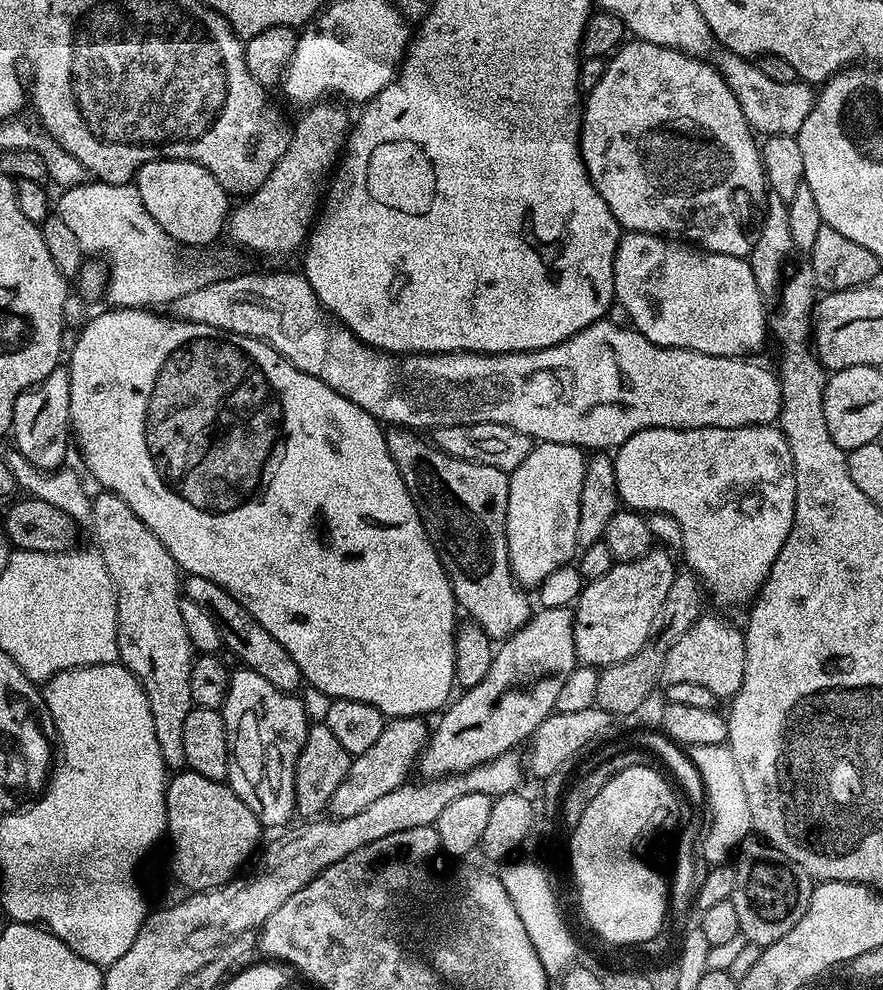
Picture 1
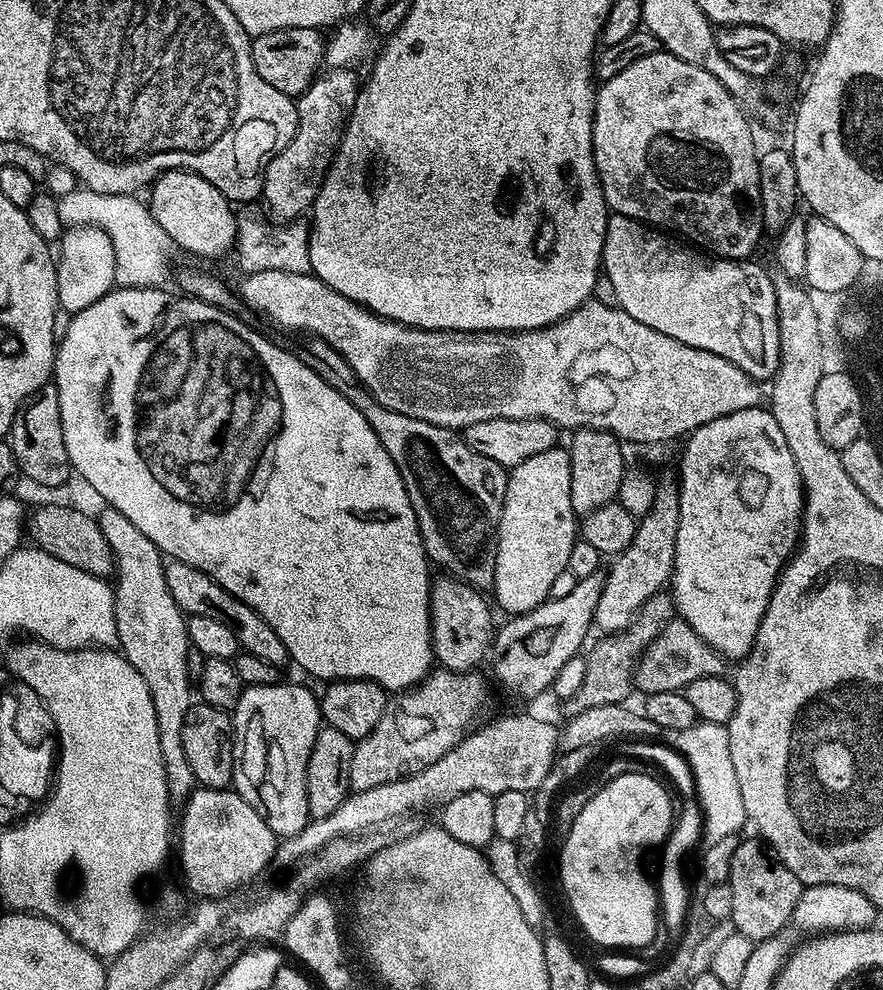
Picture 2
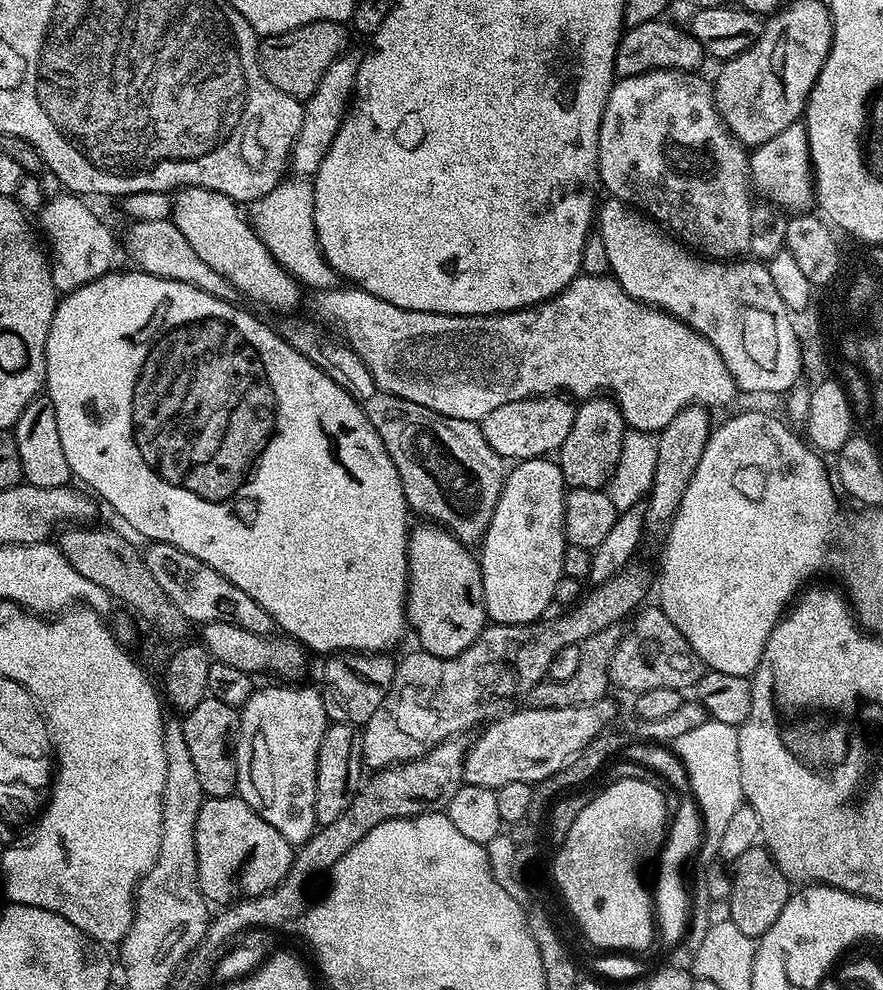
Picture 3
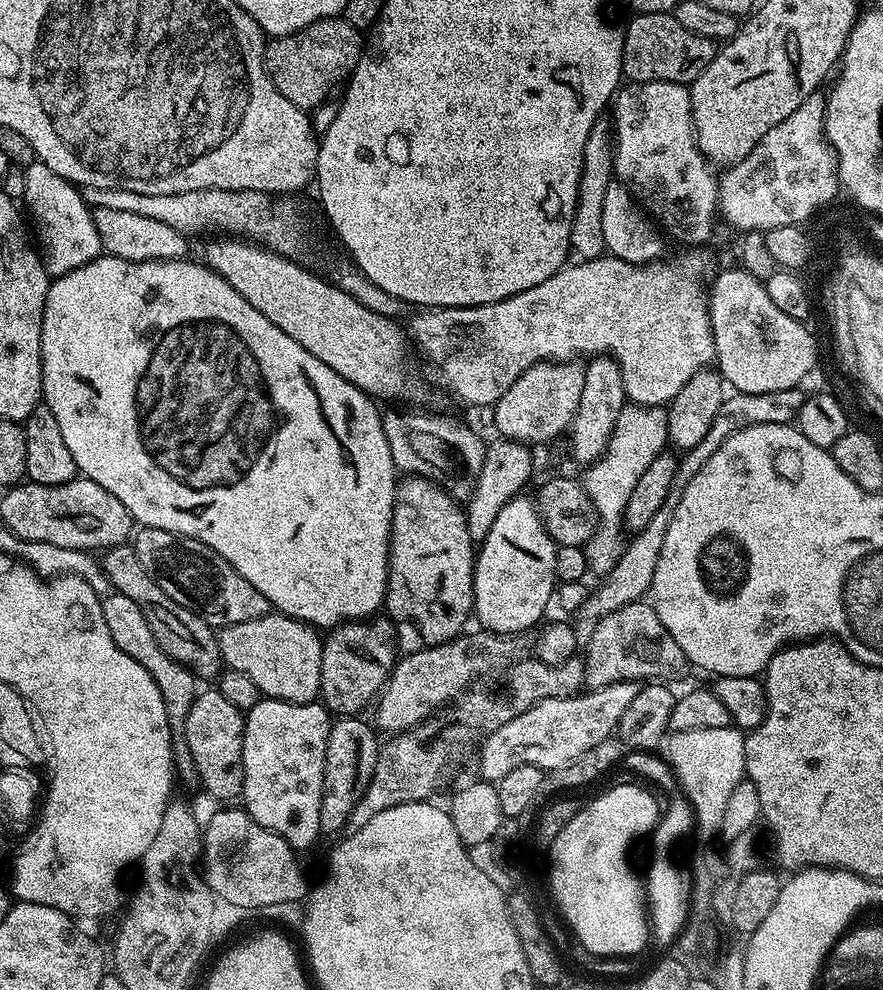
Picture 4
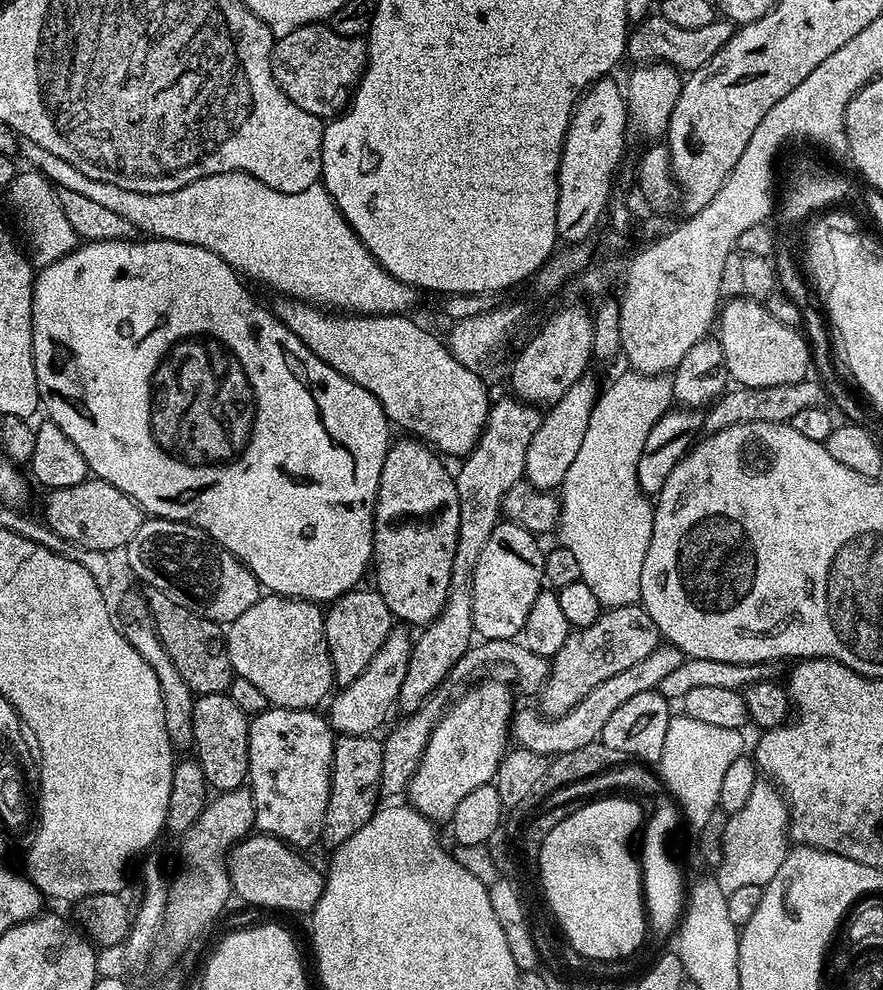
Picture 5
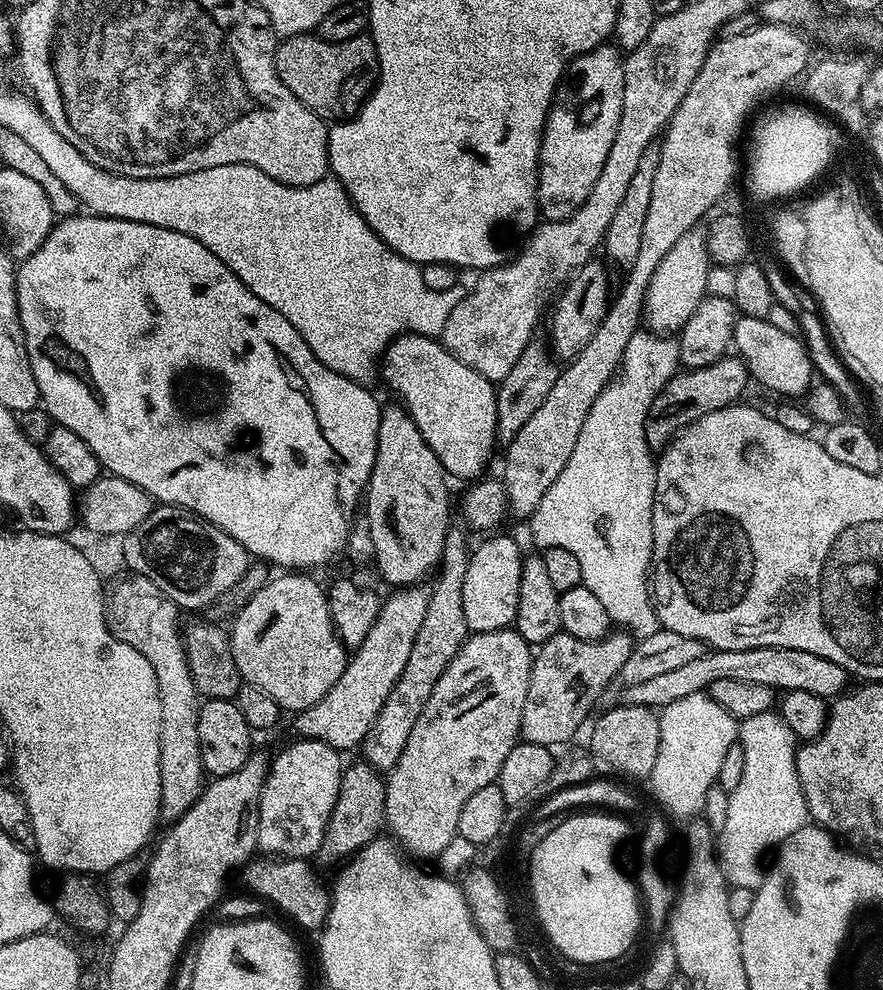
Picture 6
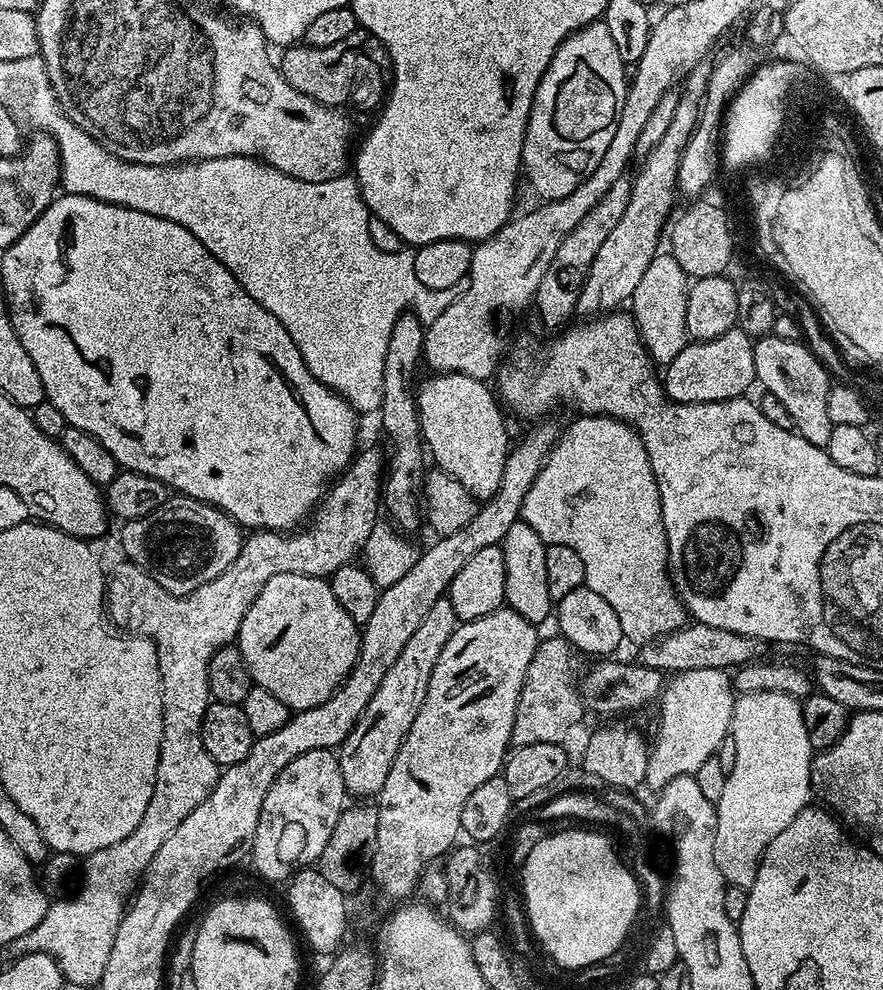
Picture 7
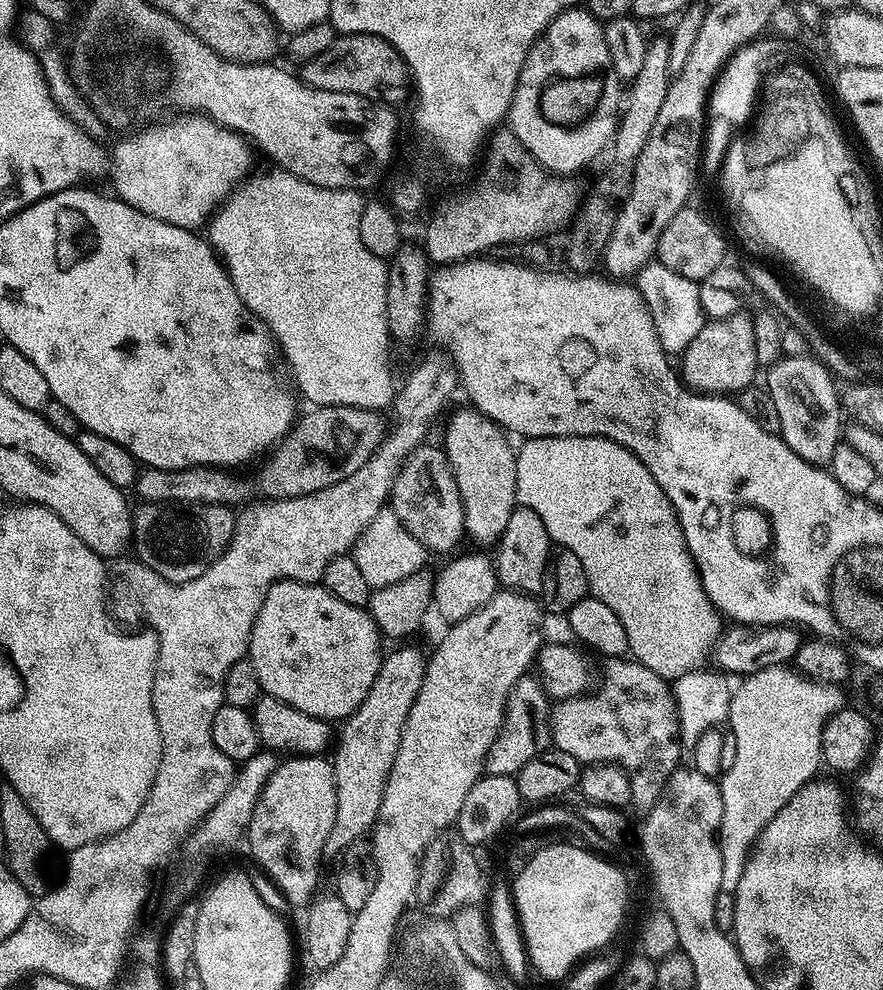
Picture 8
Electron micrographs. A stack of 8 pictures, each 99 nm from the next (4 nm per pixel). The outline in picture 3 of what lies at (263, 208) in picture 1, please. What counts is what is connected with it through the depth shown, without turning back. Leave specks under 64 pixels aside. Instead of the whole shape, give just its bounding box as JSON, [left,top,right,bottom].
[290,51,361,177]

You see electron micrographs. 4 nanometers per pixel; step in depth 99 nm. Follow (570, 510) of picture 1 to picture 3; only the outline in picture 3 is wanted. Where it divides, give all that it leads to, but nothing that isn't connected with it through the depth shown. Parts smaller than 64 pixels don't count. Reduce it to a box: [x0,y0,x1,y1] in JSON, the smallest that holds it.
[478,458,566,624]

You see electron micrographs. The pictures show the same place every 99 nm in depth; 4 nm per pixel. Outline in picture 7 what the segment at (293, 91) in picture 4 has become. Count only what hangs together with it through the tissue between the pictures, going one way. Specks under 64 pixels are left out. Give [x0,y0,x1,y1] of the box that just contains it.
[278,30,392,109]

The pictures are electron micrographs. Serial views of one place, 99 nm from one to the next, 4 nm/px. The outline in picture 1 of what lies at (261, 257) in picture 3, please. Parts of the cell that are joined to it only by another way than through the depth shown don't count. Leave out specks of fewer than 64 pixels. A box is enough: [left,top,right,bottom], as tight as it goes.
[134,160,230,245]

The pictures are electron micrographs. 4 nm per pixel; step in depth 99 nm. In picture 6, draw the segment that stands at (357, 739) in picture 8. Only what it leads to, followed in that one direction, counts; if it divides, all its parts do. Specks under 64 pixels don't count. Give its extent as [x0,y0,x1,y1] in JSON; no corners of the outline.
[362,527,470,774]

